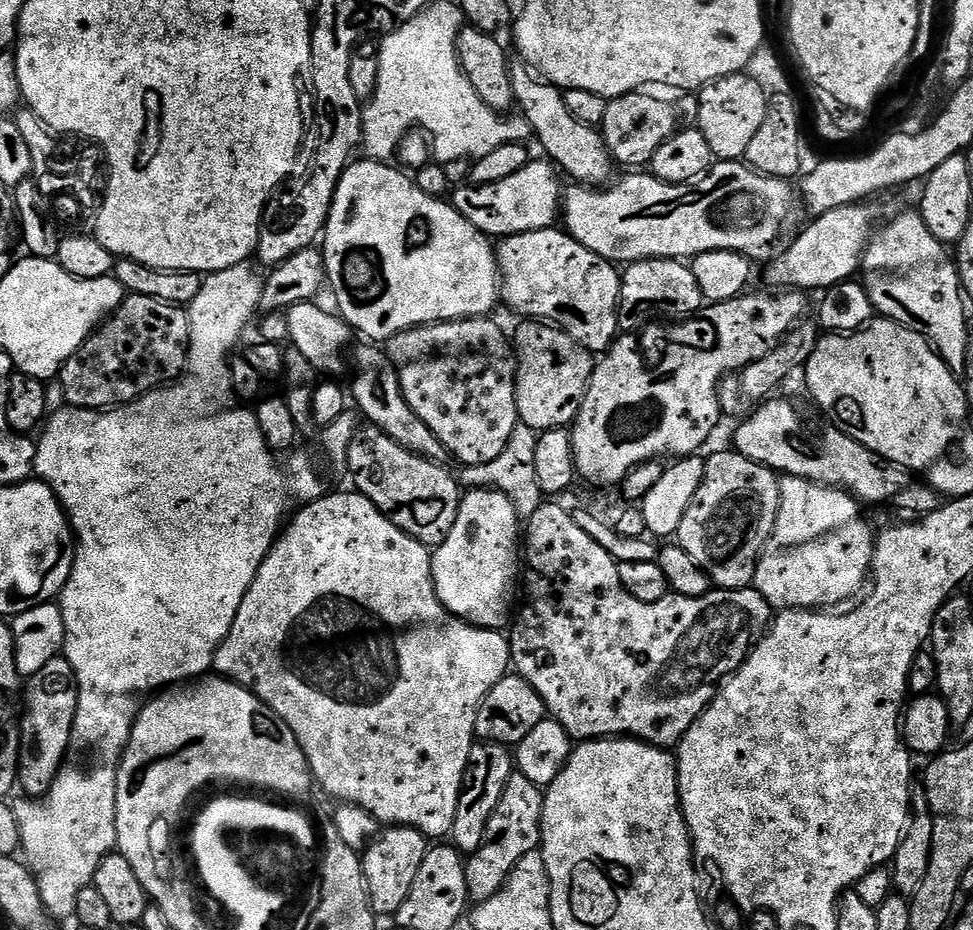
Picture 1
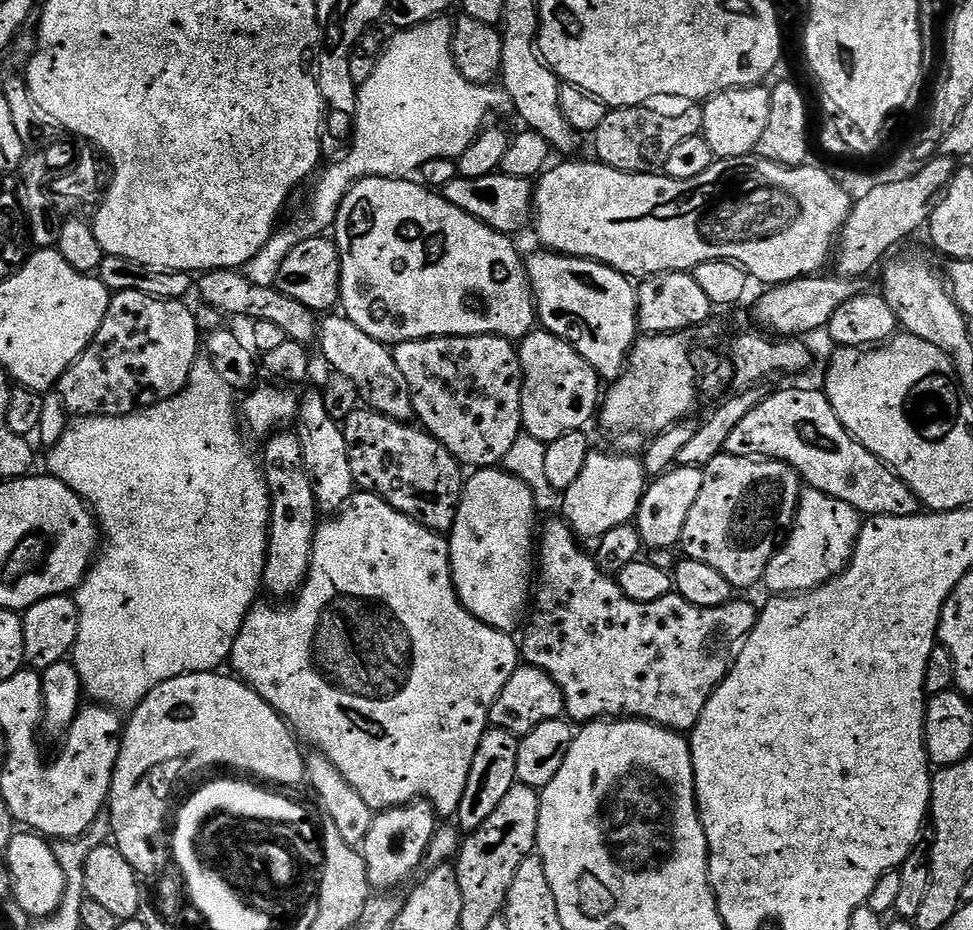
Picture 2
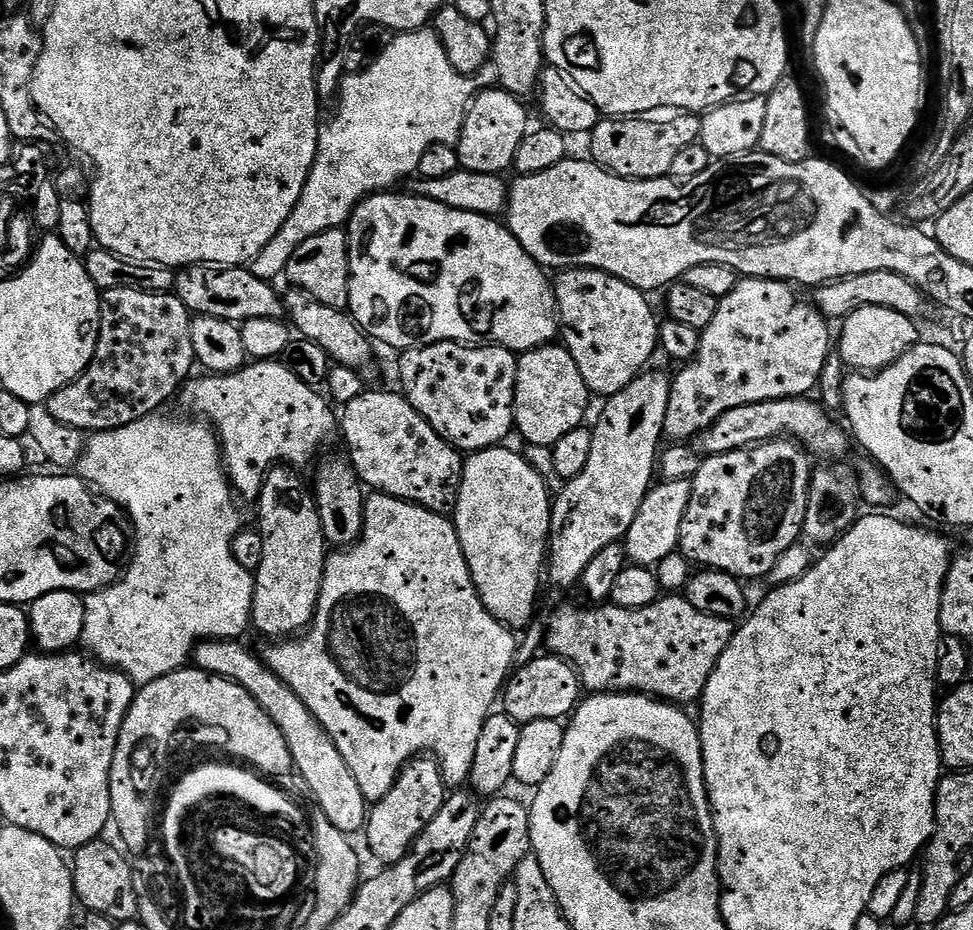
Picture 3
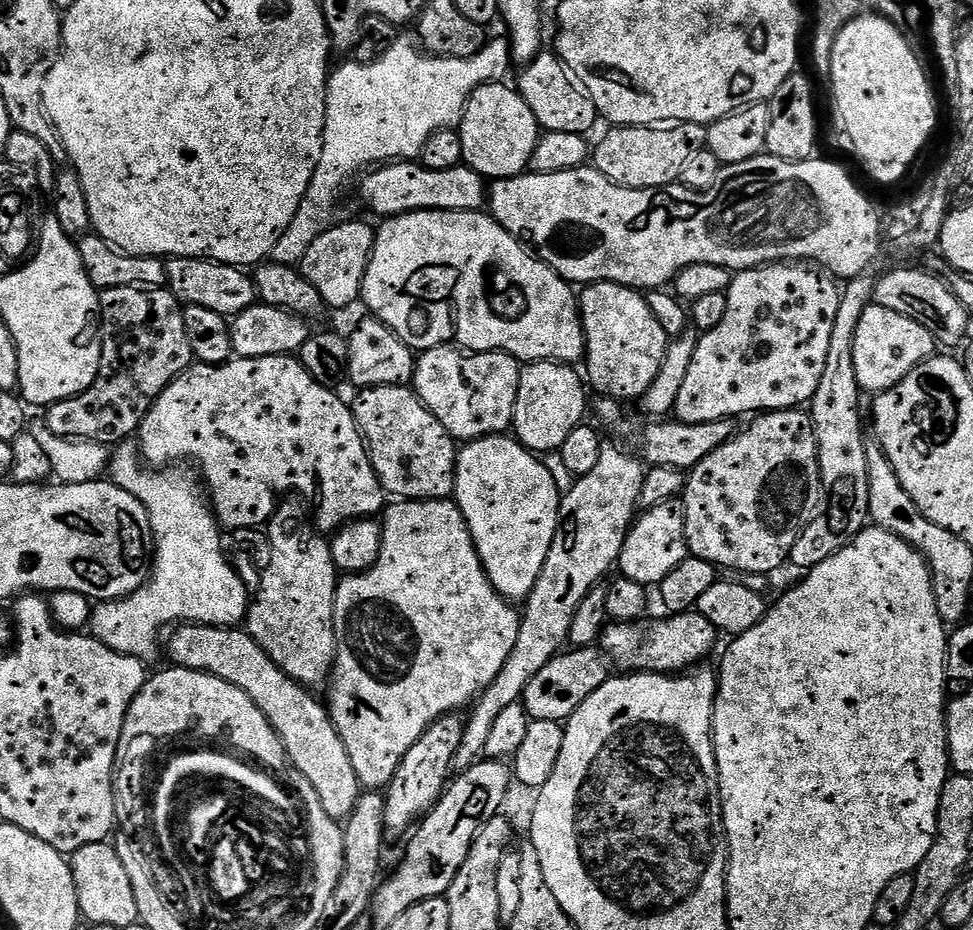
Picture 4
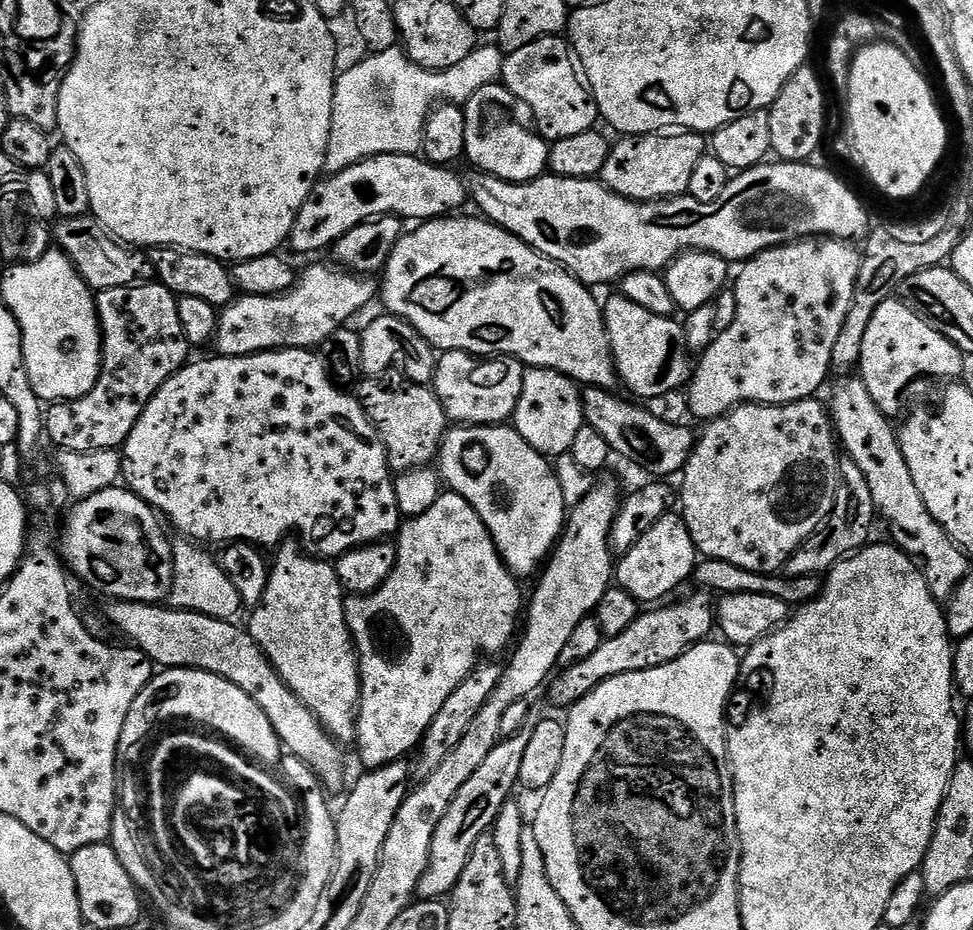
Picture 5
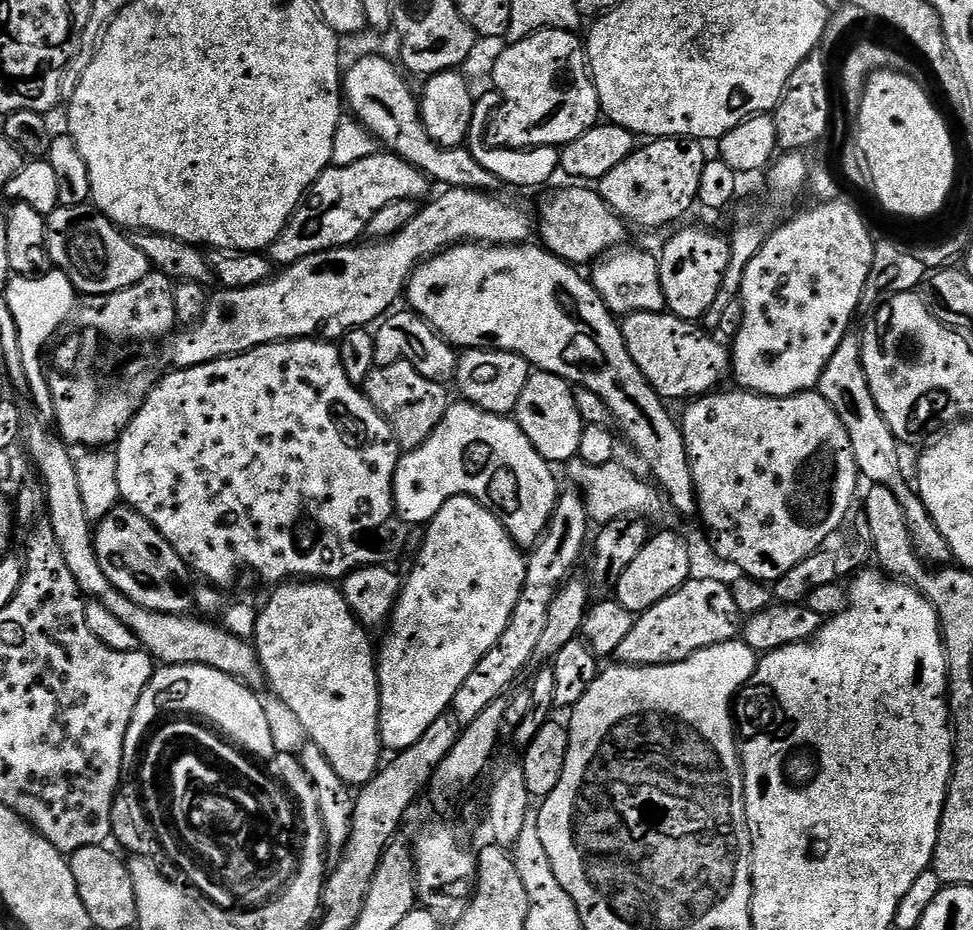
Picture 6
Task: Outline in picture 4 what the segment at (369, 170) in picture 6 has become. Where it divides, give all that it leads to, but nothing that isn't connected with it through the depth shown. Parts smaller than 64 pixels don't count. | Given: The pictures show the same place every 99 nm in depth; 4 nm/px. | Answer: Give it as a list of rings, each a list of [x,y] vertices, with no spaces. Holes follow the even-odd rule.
[[[389,162],[369,171],[360,182],[361,198],[380,218],[435,208],[447,212],[479,212],[490,196],[485,177],[467,166],[450,170],[430,170],[419,162]]]

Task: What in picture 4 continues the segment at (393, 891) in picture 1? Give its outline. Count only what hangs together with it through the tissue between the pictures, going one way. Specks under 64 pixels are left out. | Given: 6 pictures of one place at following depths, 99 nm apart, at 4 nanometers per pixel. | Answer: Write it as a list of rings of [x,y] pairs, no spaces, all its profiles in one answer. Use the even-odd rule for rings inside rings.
[[[449,714],[435,720],[418,742],[406,750],[394,778],[389,782],[384,799],[384,831],[389,837],[407,837],[420,821],[432,811],[432,807],[444,797],[444,790],[454,776],[452,763],[462,742],[465,717]]]

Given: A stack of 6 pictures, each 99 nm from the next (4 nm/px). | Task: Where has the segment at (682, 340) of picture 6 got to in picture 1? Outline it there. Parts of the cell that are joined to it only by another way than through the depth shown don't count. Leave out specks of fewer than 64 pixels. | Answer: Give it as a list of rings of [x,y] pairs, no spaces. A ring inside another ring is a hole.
[[[556,226],[523,232],[517,236],[505,236],[495,245],[495,249],[505,305],[508,303],[518,315],[524,316],[520,318],[531,318],[536,322],[547,322],[563,328],[587,352],[603,354],[608,351],[621,331],[618,310],[621,273],[613,261],[603,260],[598,254],[586,250],[586,246],[582,246],[567,231]]]

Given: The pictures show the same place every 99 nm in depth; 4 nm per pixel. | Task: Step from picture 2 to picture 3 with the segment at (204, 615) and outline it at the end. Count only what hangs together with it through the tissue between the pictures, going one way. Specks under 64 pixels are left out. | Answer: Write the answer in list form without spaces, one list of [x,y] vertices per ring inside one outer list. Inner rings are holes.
[[[153,414],[138,422],[130,422],[121,428],[97,432],[87,437],[84,453],[80,455],[78,472],[93,489],[99,490],[108,500],[124,509],[129,521],[134,525],[134,555],[126,571],[116,583],[99,592],[89,592],[84,596],[86,606],[86,626],[82,630],[82,644],[87,655],[97,659],[108,668],[124,672],[137,685],[143,686],[162,678],[171,672],[179,672],[193,659],[196,645],[205,640],[240,640],[243,632],[252,624],[252,599],[256,589],[253,573],[240,565],[238,557],[232,553],[232,543],[240,532],[240,508],[236,505],[237,497],[228,479],[220,450],[220,441],[207,423],[196,420],[175,420],[172,416]]]

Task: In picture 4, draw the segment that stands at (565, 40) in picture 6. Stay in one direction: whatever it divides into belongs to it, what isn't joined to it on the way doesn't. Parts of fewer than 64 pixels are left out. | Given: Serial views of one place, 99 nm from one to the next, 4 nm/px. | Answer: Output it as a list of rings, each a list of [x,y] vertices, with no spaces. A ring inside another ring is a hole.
[[[541,51],[532,63],[523,65],[521,72],[524,73],[520,76],[520,84],[518,83],[520,97],[527,102],[530,110],[534,110],[534,118],[540,123],[544,132],[588,134],[588,131],[595,126],[598,113],[594,106],[594,98],[590,98],[590,90],[582,86],[582,78],[578,78],[578,74],[574,74],[574,70],[570,70],[570,66],[566,66],[566,62],[560,59],[555,51]]]

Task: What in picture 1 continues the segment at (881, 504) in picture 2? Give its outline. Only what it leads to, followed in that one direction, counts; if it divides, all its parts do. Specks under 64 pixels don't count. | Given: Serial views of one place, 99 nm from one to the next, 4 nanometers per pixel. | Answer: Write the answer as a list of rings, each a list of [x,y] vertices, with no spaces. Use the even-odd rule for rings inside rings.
[[[776,399],[761,403],[757,407],[760,409],[749,420],[741,422],[736,432],[735,451],[766,465],[777,474],[806,478],[828,488],[838,488],[864,506],[889,504],[900,512],[913,512],[916,518],[926,517],[940,509],[940,493],[924,483],[919,475],[884,460],[835,426],[828,426],[821,436],[807,432],[800,421],[799,410],[788,400]]]

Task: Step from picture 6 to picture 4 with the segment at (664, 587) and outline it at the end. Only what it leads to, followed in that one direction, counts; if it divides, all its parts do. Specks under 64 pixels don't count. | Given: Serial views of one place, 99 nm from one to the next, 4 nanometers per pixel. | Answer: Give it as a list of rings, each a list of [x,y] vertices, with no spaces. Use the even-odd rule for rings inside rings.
[[[679,499],[667,500],[658,506],[647,509],[633,523],[628,532],[626,542],[622,546],[622,554],[618,561],[619,575],[630,578],[645,586],[658,586],[674,566],[678,566],[689,556],[686,542],[686,518],[684,505]]]

